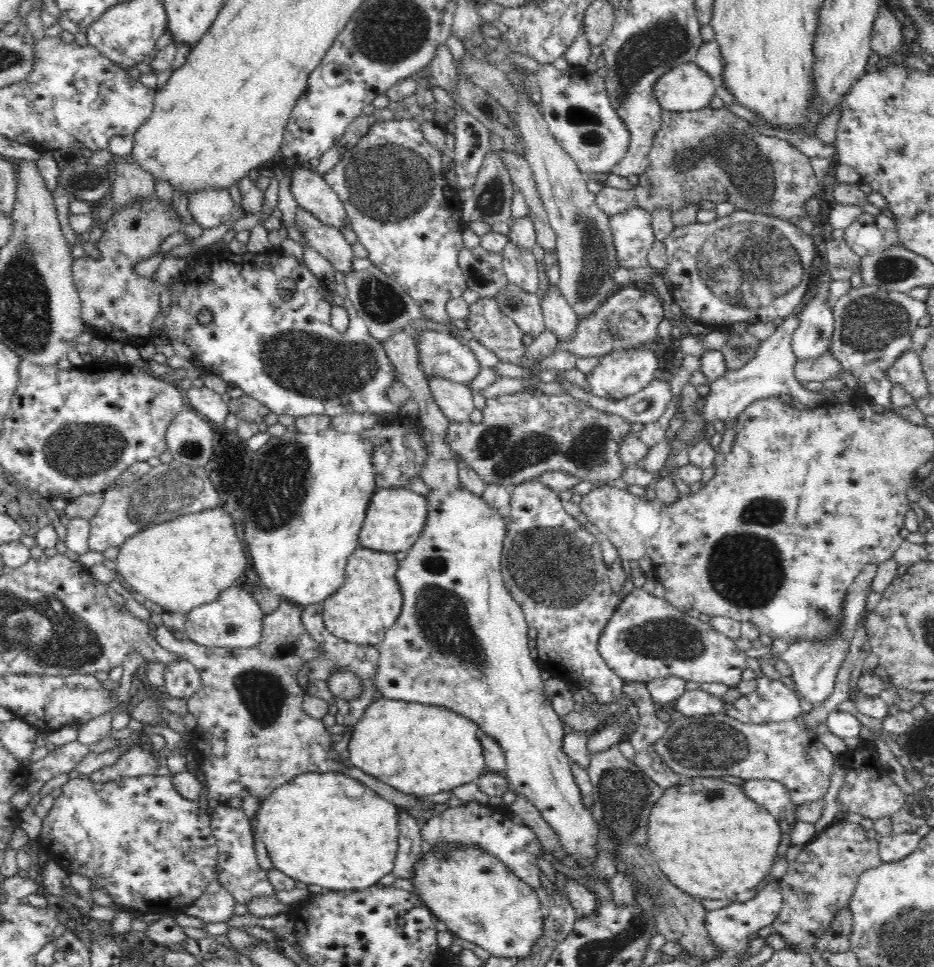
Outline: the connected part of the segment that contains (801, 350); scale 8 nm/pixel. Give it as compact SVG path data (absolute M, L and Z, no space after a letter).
M819 282L814 297L798 311L799 328L794 332L791 346L798 361L811 360L831 350L835 332L833 306L828 300L829 282Z

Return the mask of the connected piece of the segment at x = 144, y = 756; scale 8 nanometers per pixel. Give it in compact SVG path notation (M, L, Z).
M131 742L132 748L126 750L120 760L112 766L104 766L89 775L89 779L97 783L118 781L126 777L157 775L158 761L153 750L147 750Z

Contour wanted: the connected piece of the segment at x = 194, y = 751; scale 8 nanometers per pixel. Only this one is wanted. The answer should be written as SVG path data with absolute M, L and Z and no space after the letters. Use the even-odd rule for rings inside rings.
M284 599L279 604L279 607L272 614L265 616L264 626L262 626L262 637L260 644L252 648L220 648L220 647L206 647L204 645L196 644L188 638L184 638L177 633L172 633L167 630L164 625L159 625L156 627L155 639L158 644L167 651L171 653L176 653L180 655L180 658L188 660L196 667L196 671L200 671L200 690L190 696L187 699L187 708L190 713L192 713L196 718L198 724L196 724L190 731L190 740L187 751L190 753L191 757L198 762L199 769L204 773L208 796L215 798L221 804L226 803L230 798L239 796L241 798L246 798L246 796L256 795L260 804L265 799L268 798L276 790L280 788L283 784L286 784L289 780L292 780L295 776L307 773L307 772L343 772L343 768L349 764L344 754L333 754L330 752L330 748L336 743L332 742L332 735L328 732L328 729L322 724L321 720L313 719L308 713L303 710L302 701L305 697L305 692L297 681L297 674L300 669L308 662L315 661L321 657L321 646L310 636L308 629L302 623L302 614L304 611L304 606L292 603L290 599Z

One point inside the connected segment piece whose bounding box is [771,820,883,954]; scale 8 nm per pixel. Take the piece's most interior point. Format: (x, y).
(821, 880)

